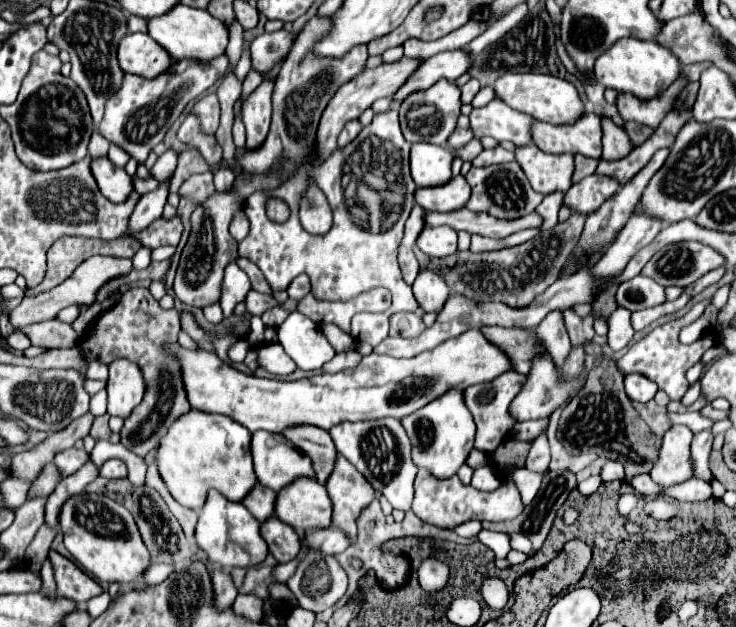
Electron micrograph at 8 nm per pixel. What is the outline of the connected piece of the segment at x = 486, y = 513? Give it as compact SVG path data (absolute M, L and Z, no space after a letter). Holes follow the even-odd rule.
M505 467L502 470L508 471L502 477L504 482L496 492L478 492L472 486L466 486L460 482L458 476L450 476L446 480L434 478L428 470L418 470L418 476L414 480L414 502L412 508L418 518L422 518L428 524L434 524L438 528L456 528L462 522L468 520L492 520L492 522L504 522L504 520L514 520L516 512L524 510L522 496L512 484L511 467ZM476 494L476 496L474 496Z

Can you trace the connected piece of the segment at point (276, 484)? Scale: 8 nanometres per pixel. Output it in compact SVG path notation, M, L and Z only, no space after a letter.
M268 432L252 434L252 456L258 482L274 492L280 492L298 478L316 480L312 460L284 436L272 436Z

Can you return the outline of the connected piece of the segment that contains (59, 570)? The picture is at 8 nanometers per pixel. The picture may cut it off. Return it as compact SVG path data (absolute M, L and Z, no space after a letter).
M50 550L48 560L52 562L52 568L54 568L58 596L74 600L78 604L86 604L86 600L102 592L102 586L98 582L86 576L84 570L80 570L72 560L64 558L62 554Z

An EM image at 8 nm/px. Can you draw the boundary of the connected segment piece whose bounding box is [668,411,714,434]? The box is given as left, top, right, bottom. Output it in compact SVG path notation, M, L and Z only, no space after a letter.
M685 412L685 413L668 413L668 417L673 425L683 424L690 427L695 434L705 429L710 429L714 422L708 418L704 418L699 412Z

